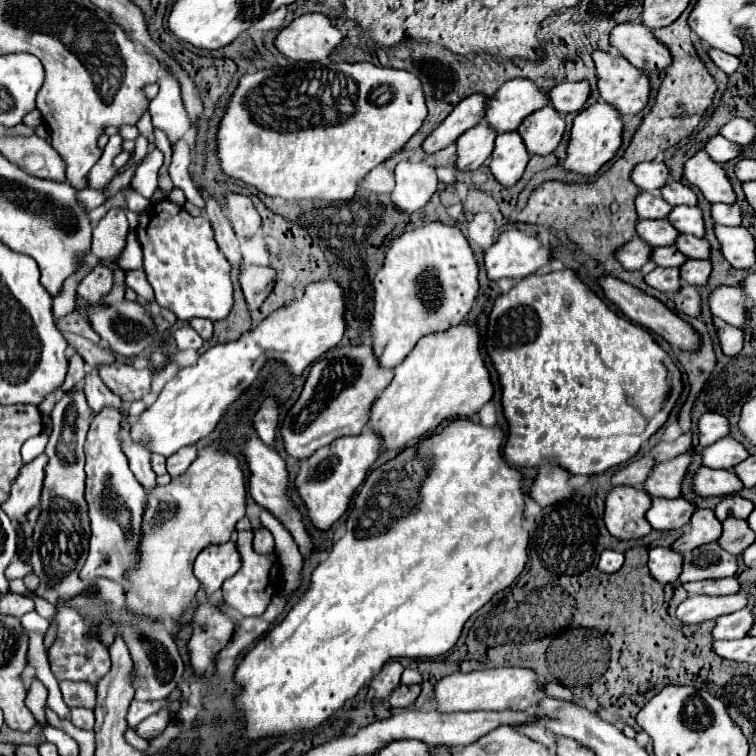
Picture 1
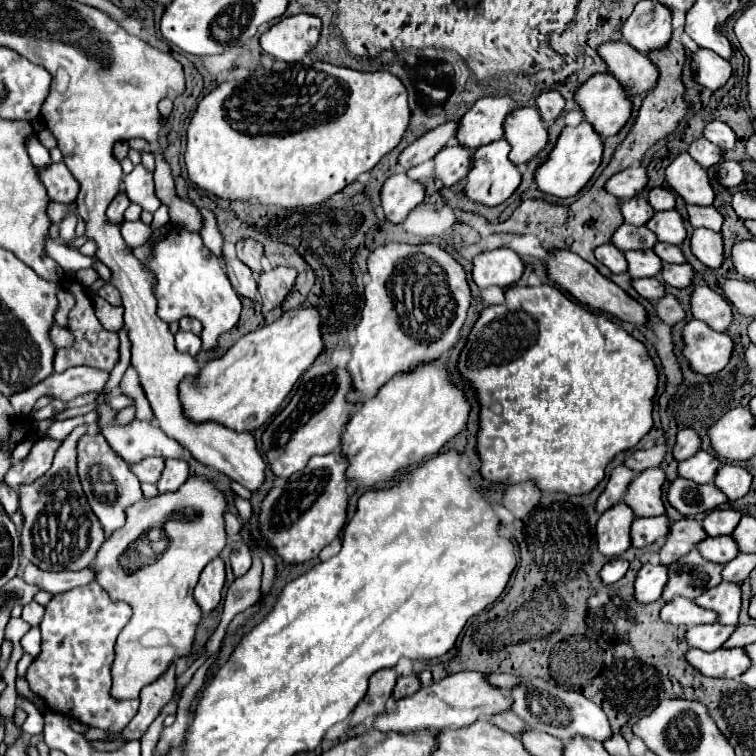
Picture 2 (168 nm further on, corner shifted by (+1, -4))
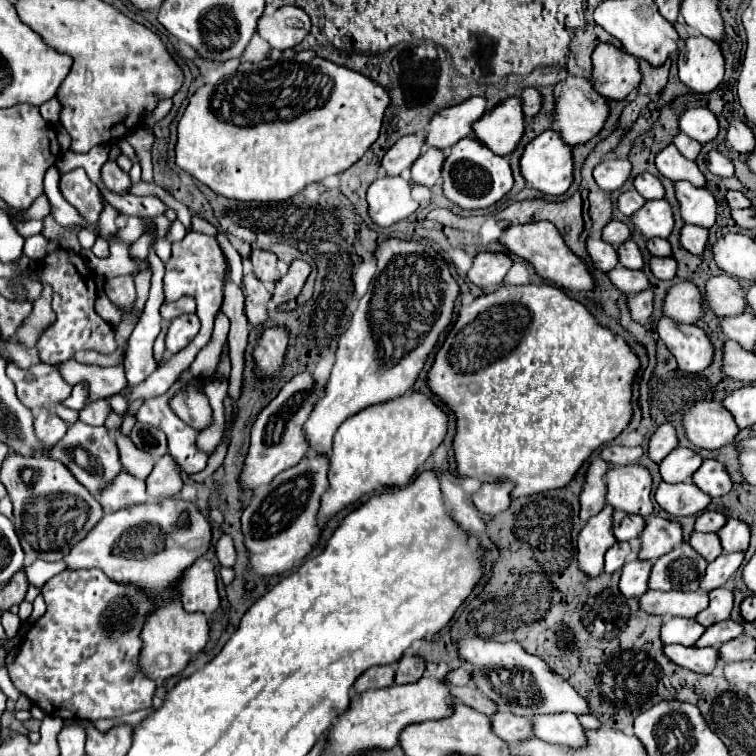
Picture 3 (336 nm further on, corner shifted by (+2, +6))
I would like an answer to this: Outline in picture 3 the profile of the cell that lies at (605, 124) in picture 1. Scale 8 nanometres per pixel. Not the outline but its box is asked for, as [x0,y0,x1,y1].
[521,130,573,196]

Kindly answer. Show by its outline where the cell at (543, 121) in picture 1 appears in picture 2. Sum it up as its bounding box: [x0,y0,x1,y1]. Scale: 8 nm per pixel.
[504,108,548,166]

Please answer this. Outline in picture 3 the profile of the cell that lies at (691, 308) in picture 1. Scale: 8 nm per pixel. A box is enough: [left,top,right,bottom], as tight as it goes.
[629,290,653,322]

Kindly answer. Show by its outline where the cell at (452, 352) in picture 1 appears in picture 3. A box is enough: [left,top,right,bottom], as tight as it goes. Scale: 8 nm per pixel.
[319,392,449,518]

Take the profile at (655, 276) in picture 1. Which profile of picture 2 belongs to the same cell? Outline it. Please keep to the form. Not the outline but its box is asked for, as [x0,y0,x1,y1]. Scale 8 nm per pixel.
[632,278,664,300]

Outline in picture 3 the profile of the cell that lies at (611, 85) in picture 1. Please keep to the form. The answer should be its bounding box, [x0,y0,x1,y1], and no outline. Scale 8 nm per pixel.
[555,76,611,146]

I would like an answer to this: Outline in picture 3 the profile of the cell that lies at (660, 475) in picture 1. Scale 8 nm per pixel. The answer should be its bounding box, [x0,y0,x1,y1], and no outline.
[607,464,651,516]

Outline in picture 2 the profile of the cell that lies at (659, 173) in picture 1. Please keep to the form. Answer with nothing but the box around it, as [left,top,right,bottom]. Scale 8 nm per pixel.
[604,166,648,200]

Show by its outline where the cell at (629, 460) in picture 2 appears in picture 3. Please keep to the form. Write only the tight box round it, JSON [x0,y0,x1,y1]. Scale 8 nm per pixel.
[601,444,643,466]

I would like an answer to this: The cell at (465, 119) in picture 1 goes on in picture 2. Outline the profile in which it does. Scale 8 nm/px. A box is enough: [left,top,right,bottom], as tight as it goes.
[398,122,458,168]

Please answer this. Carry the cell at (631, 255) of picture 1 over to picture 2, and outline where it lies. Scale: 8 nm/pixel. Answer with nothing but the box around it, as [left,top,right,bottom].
[594,244,626,274]

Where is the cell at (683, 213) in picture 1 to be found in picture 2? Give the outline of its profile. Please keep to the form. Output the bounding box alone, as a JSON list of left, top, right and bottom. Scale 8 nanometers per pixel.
[646,210,686,244]

